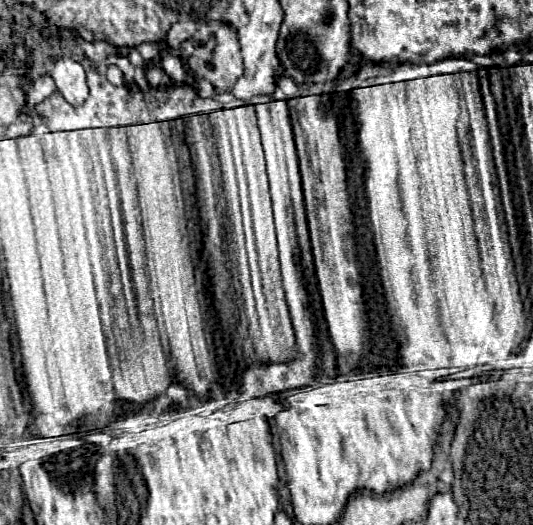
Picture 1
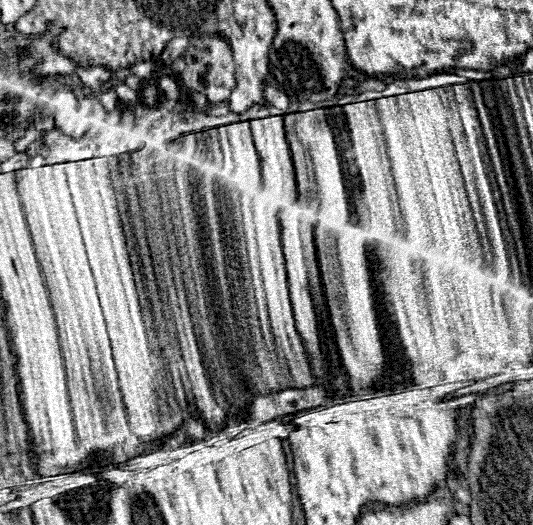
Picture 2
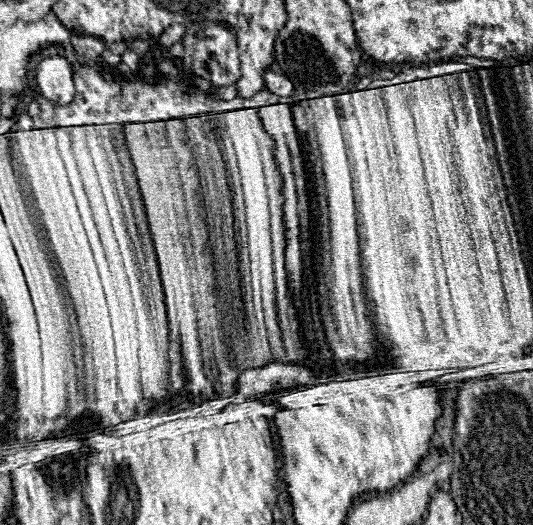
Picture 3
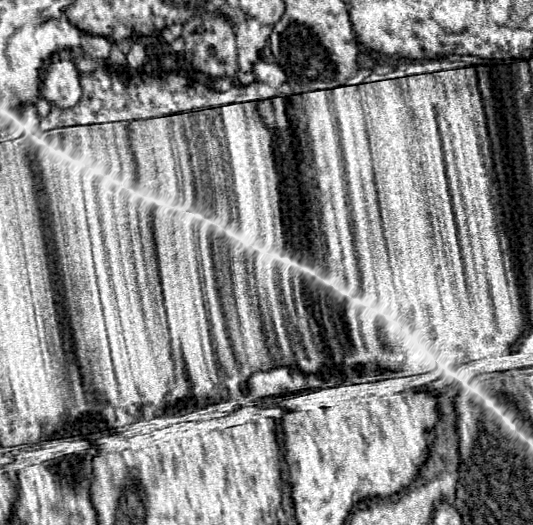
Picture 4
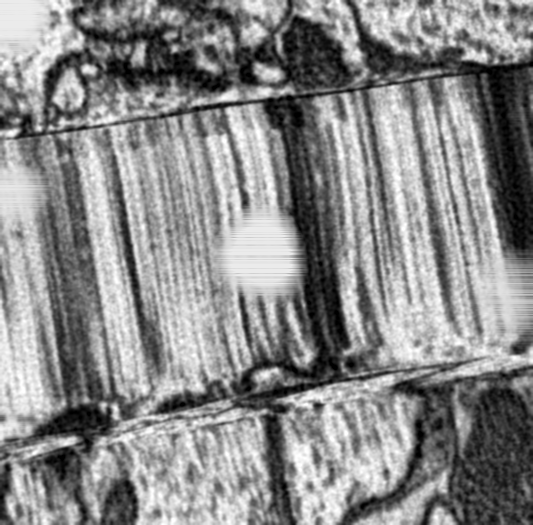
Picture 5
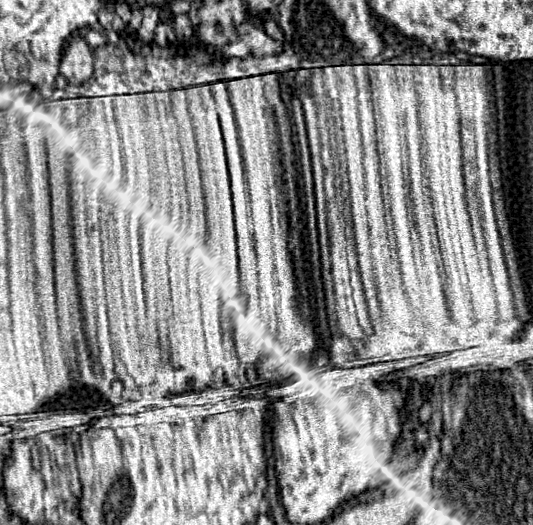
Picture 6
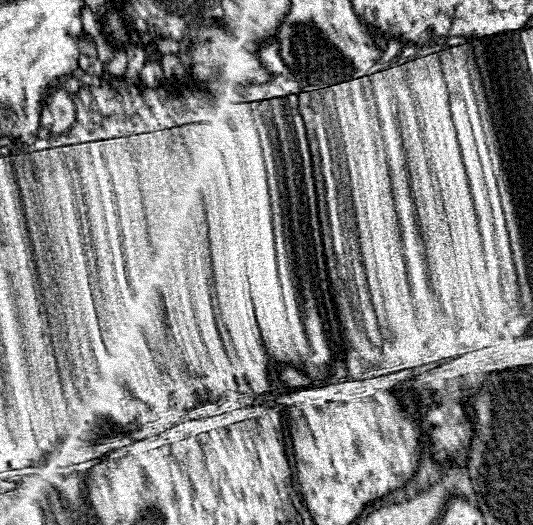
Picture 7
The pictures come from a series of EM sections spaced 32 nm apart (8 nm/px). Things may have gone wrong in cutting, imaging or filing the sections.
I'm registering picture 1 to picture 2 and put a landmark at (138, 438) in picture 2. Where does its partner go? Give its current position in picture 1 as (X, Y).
(123, 404)

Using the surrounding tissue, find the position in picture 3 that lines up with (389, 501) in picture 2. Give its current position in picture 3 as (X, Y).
(378, 486)

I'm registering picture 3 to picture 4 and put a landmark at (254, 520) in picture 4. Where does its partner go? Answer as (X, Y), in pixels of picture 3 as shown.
(247, 519)

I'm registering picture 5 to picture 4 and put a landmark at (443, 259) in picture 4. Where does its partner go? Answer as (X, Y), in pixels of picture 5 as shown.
(448, 260)

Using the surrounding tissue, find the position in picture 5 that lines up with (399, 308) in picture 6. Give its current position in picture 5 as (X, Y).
(403, 317)

